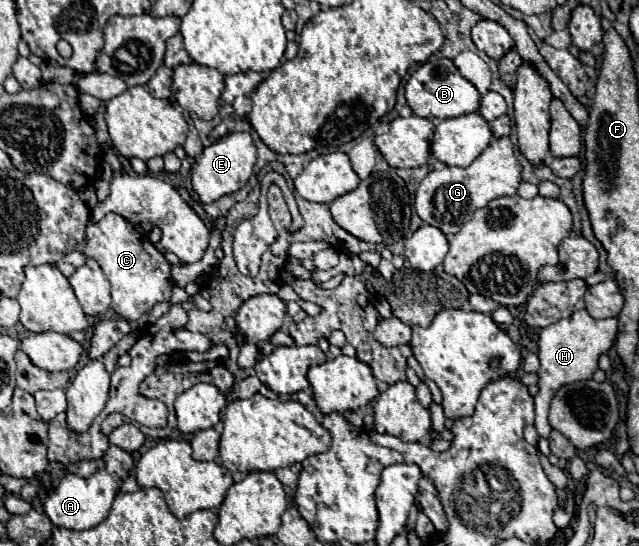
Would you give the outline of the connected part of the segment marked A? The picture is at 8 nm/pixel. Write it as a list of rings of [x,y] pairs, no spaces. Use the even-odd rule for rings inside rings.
[[[109,446],[103,460],[107,462],[105,468],[95,472],[89,480],[85,480],[77,474],[65,474],[63,480],[57,484],[55,492],[45,498],[43,510],[55,526],[69,528],[69,530],[87,530],[107,518],[111,504],[113,504],[113,498],[119,492],[119,484],[129,474],[129,470],[133,466],[133,456],[129,452],[123,452],[121,448]]]

